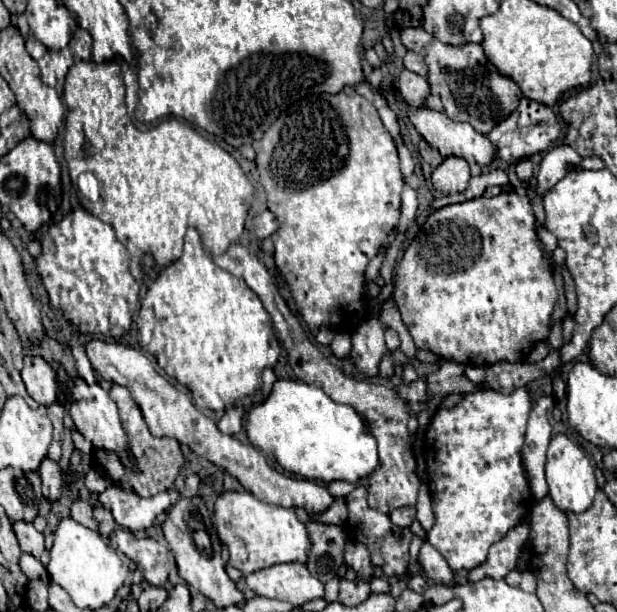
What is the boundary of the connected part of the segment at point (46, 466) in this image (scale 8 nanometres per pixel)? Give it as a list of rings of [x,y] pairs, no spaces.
[[[44,457],[40,467],[38,467],[38,475],[42,479],[42,493],[46,499],[56,501],[62,495],[62,487],[64,487],[64,479],[62,479],[62,471],[58,467],[56,461],[52,461],[50,457]]]

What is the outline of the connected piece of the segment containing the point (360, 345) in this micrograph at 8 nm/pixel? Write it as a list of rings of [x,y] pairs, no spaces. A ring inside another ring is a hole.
[[[376,317],[366,319],[352,335],[352,361],[366,377],[378,375],[378,365],[386,353],[384,329]]]

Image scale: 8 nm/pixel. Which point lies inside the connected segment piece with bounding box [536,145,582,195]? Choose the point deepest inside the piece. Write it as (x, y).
(559, 161)

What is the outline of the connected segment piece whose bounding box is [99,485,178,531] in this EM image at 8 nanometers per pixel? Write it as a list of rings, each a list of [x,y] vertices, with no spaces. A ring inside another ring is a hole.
[[[108,487],[99,495],[101,504],[112,511],[116,523],[130,531],[146,531],[156,515],[164,513],[178,499],[178,491],[162,491],[150,499],[142,499],[122,487]]]

